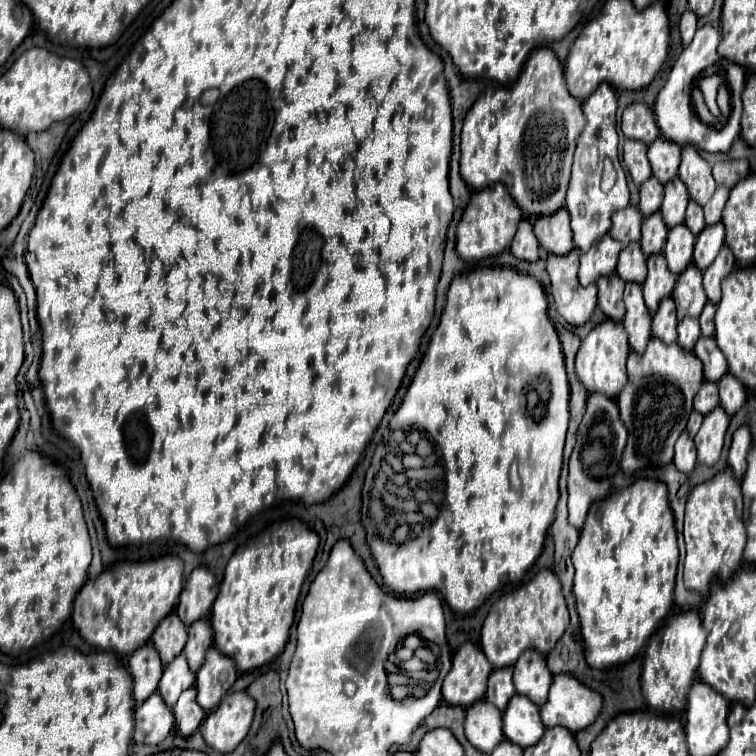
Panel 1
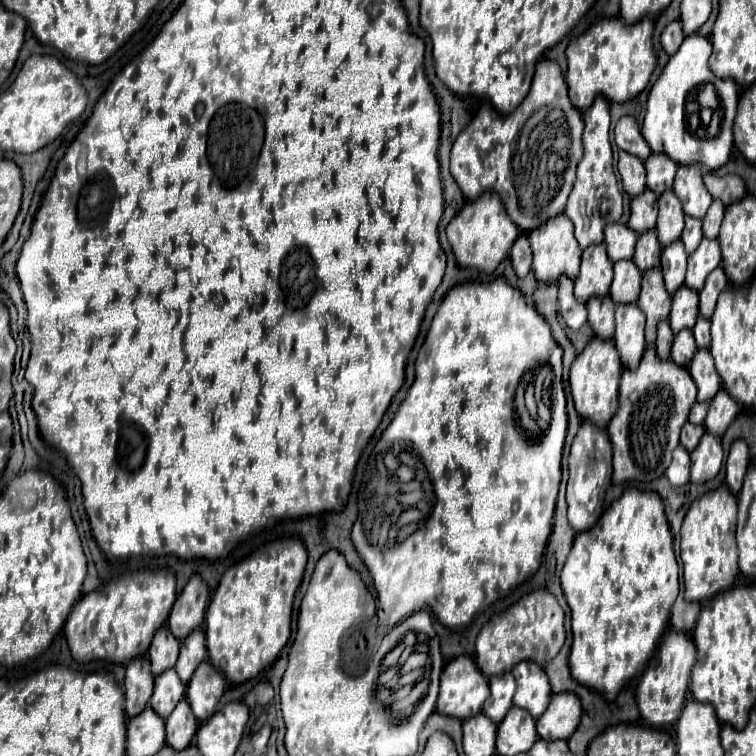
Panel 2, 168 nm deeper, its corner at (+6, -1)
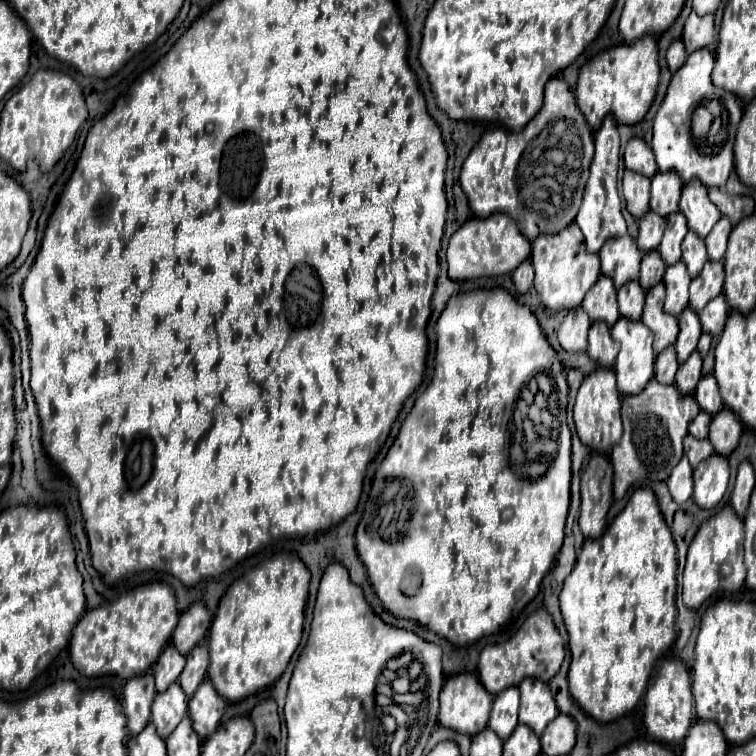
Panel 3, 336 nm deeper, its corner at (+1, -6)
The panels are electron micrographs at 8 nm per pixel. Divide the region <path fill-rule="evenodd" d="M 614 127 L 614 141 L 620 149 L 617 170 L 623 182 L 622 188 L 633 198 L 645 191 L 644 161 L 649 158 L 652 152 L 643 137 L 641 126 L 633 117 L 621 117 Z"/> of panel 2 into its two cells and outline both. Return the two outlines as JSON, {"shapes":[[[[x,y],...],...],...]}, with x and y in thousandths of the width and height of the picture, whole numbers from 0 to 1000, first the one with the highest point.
{"shapes":[[[[821,155],[812,168],[812,187],[820,198],[841,205],[848,213],[858,209],[862,204],[861,197],[851,181],[848,167],[837,155]]],[[[820,198],[817,201],[816,225],[824,241],[823,249],[837,262],[851,255],[854,249],[852,213],[848,213],[841,205],[829,202],[829,200]]]]}

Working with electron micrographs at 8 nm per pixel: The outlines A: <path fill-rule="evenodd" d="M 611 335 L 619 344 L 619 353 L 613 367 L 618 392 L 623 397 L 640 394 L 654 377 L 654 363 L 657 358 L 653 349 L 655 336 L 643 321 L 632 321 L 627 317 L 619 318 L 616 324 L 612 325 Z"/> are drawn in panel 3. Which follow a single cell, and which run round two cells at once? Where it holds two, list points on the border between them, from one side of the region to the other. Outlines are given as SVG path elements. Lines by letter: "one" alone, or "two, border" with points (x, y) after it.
A: one

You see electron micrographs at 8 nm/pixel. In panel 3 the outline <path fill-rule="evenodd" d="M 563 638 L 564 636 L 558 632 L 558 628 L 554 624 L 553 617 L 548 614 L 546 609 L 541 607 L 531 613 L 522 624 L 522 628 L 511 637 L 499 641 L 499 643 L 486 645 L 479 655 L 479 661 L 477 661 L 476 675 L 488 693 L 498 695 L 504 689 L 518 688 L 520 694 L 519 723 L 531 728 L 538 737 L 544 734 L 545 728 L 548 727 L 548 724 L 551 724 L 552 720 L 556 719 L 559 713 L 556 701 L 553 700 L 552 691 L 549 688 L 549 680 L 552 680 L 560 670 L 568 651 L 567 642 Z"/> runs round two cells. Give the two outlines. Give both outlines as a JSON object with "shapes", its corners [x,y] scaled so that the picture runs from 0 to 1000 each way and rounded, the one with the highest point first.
{"shapes":[[[[717,803],[702,811],[690,831],[669,847],[647,851],[634,866],[630,893],[640,911],[659,919],[667,911],[684,909],[696,897],[706,897],[726,903],[741,886],[751,861],[746,841],[738,836],[731,816]]],[[[696,897],[684,910],[688,918],[687,956],[702,963],[714,975],[720,971],[725,958],[729,958],[739,943],[735,927],[731,926],[726,903],[720,903],[706,897]]]]}

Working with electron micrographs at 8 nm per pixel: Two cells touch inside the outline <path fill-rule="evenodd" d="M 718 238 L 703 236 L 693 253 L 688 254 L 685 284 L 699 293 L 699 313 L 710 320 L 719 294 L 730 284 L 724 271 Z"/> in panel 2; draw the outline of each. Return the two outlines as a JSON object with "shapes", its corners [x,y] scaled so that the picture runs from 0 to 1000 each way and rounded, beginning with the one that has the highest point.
{"shapes":[[[[930,312],[930,317],[917,335],[910,336],[906,376],[923,386],[930,381],[933,369],[955,347],[954,325],[950,315]]],[[[954,348],[946,357],[938,361],[930,381],[923,385],[926,396],[925,414],[930,419],[939,423],[939,419],[943,418],[951,389],[955,389],[955,382],[963,376],[966,376],[966,372]]]]}

